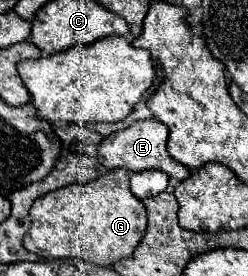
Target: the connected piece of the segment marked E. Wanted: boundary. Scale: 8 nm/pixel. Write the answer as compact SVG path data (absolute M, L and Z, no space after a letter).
M146 119L146 121L136 121L134 125L126 127L124 131L112 133L108 137L104 137L104 141L100 143L98 149L98 159L106 169L130 169L132 173L138 171L146 171L146 169L160 169L164 173L168 173L170 177L182 181L190 175L190 169L178 161L174 161L164 145L164 123L156 121L156 119Z

